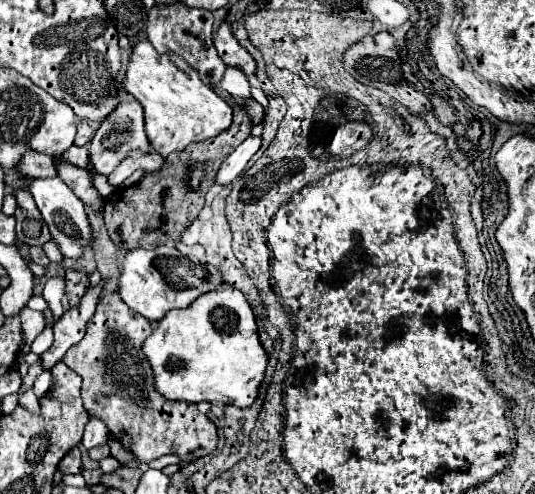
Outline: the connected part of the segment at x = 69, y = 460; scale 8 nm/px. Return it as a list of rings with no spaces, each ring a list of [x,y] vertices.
[[[72,448],[60,462],[60,472],[62,474],[80,474],[82,472],[82,462],[80,462],[80,450]]]

